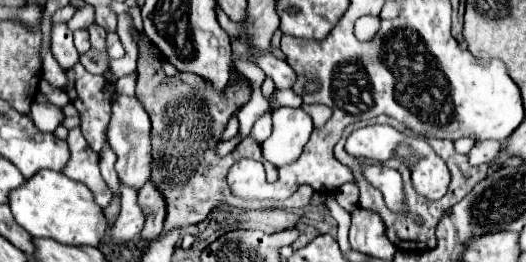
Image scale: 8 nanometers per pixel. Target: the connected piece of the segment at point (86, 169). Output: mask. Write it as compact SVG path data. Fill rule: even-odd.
M79 128L69 130L67 136L67 144L69 144L69 162L65 164L65 168L61 172L65 172L65 176L85 184L91 192L95 202L105 208L111 202L111 190L107 188L105 180L101 178L99 172L99 154L95 154L93 150L89 150L89 144L85 142L83 134Z

